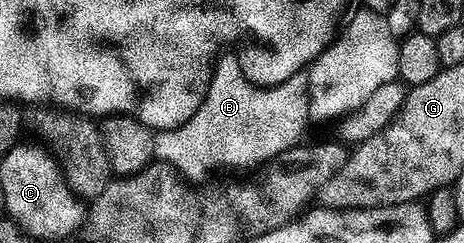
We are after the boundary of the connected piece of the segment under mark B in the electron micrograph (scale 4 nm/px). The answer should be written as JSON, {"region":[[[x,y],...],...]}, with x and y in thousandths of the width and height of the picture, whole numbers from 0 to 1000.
{"region":[[[506,222],[489,226],[476,226],[463,251],[448,366],[435,403],[435,436],[427,436],[427,453],[418,453],[418,469],[401,502],[392,502],[392,519],[356,527],[338,539],[328,564],[330,646],[343,671],[364,675],[405,749],[440,741],[455,708],[466,708],[472,691],[554,687],[552,695],[558,695],[575,679],[578,663],[593,642],[603,642],[616,617],[640,605],[649,588],[647,556],[653,551],[655,523],[668,510],[662,292],[634,305],[606,346],[567,362],[565,350],[543,346],[532,329]]]}

